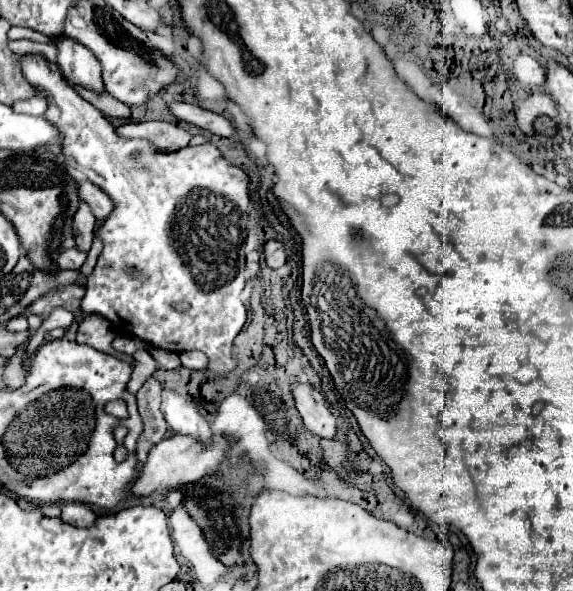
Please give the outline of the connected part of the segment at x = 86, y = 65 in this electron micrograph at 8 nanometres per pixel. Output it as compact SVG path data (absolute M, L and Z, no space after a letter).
M63 38L59 44L59 68L63 76L73 82L81 84L85 88L91 88L95 92L103 90L101 80L101 64L85 46L79 46L79 42L73 42L69 38Z

